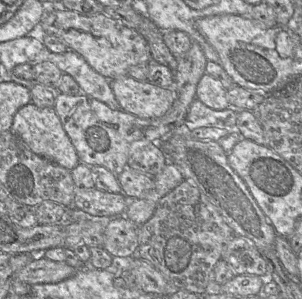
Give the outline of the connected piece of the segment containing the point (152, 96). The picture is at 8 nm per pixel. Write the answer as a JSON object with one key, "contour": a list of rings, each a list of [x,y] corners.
{"contour":[[[128,75],[110,80],[110,86],[121,110],[141,119],[164,116],[172,106],[172,88],[161,88]]]}

